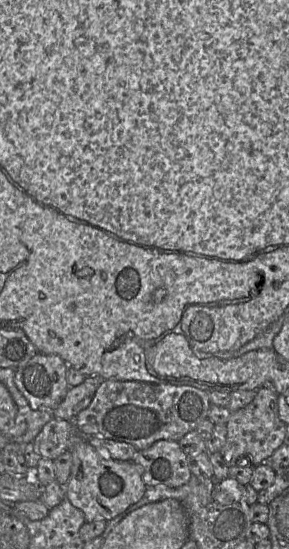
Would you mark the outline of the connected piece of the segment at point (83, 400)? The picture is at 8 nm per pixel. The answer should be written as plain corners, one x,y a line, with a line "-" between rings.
87,377
80,385
70,388
64,399
51,411
52,416
75,422
75,417
90,405
103,381
105,379
101,377

